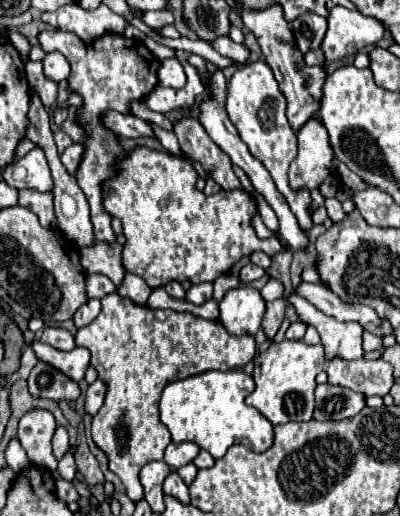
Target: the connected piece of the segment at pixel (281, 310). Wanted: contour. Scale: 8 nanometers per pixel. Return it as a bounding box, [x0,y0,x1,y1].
[261,299,285,339]

